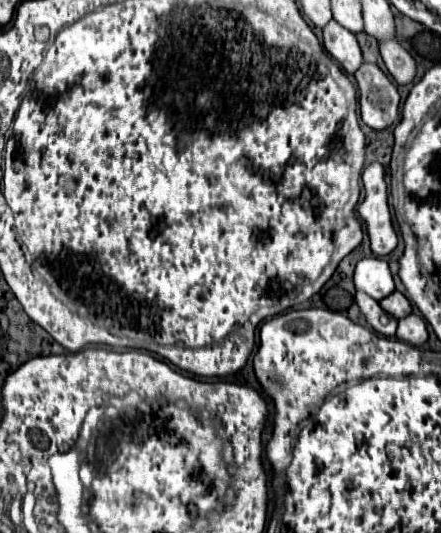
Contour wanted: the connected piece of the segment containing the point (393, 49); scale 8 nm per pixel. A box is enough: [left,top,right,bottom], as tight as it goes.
[379,40,417,84]

